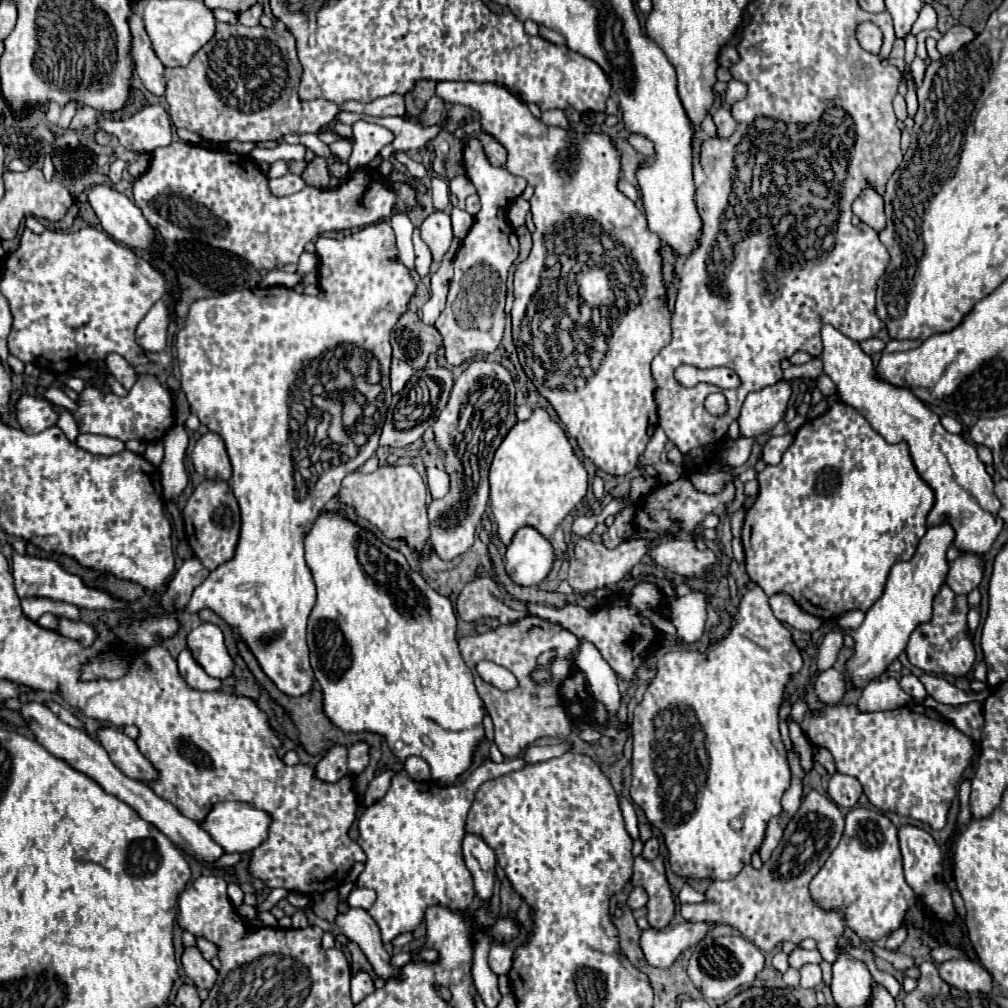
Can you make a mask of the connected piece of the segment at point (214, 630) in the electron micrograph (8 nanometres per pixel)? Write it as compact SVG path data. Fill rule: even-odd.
M202 623L188 635L188 647L194 659L204 667L204 671L216 679L226 679L232 675L234 659L228 655L224 645L224 633L218 625Z

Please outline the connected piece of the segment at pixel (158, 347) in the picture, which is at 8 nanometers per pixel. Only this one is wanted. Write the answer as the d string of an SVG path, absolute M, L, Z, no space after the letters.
M158 301L136 329L136 343L146 353L160 353L166 347L166 329L170 323L170 301Z

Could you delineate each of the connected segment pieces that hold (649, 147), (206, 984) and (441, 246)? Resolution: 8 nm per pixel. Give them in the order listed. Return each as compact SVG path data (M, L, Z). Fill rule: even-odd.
M628 135L628 143L636 150L638 153L642 153L644 157L652 157L654 155L654 145L640 137L640 135Z
M196 947L184 949L182 965L186 975L196 983L198 989L210 991L212 985L216 983L216 969L202 957L202 953Z
M434 211L424 219L420 229L422 229L422 241L432 251L432 259L442 261L444 253L450 249L450 243L452 243L450 215L444 211Z

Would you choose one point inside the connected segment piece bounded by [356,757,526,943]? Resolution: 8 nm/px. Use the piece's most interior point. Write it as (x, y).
(412, 837)

